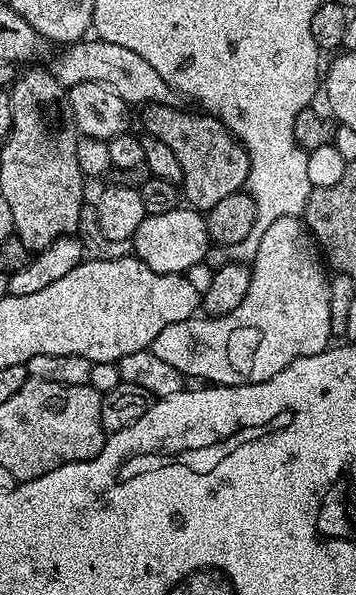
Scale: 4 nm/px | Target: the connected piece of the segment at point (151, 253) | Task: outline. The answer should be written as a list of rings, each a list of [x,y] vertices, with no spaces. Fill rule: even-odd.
[[[180,207],[165,215],[146,217],[133,238],[133,253],[145,267],[158,273],[186,274],[189,267],[204,264],[209,253],[206,216],[198,209]]]

